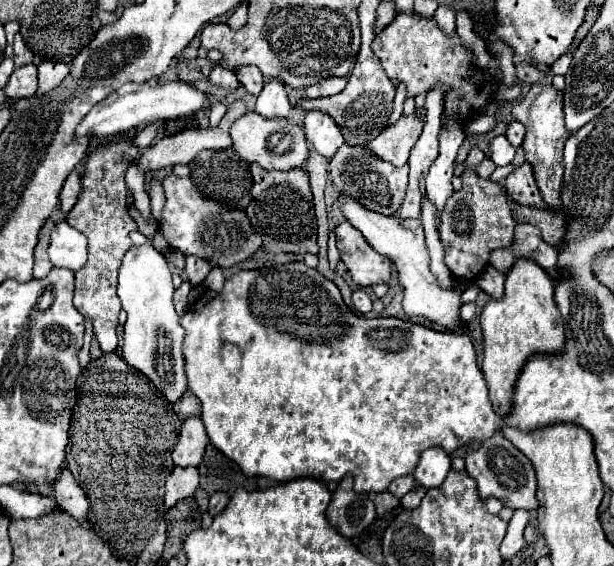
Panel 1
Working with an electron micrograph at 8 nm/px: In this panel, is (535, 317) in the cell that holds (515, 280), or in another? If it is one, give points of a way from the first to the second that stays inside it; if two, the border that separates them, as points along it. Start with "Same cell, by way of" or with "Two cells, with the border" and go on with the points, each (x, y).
Same cell, by way of (525, 296)

